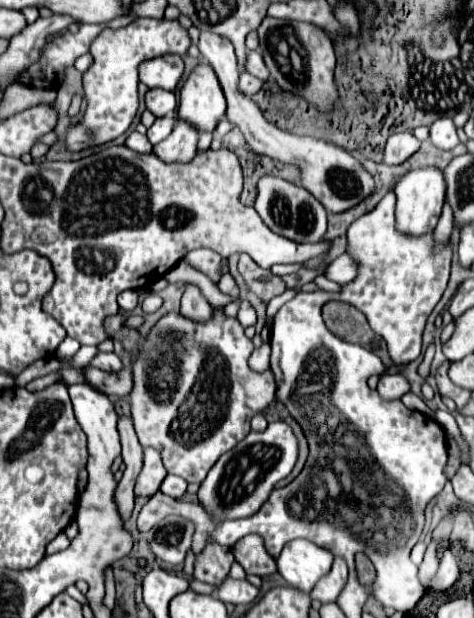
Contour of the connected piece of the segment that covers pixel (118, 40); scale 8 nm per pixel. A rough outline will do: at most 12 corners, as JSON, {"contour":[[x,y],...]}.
{"contour":[[177,19],[105,29],[83,73],[81,151],[117,139],[137,107],[141,61],[191,45]]}

